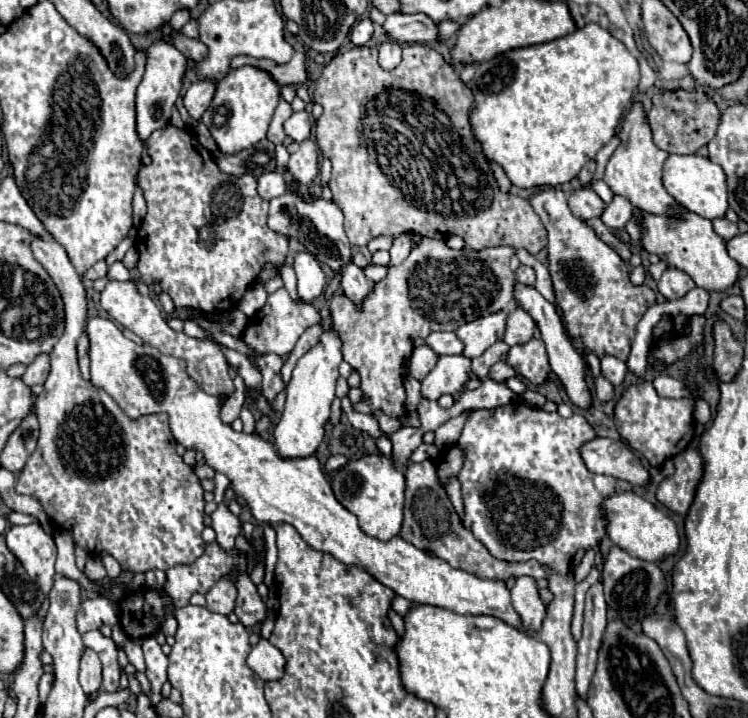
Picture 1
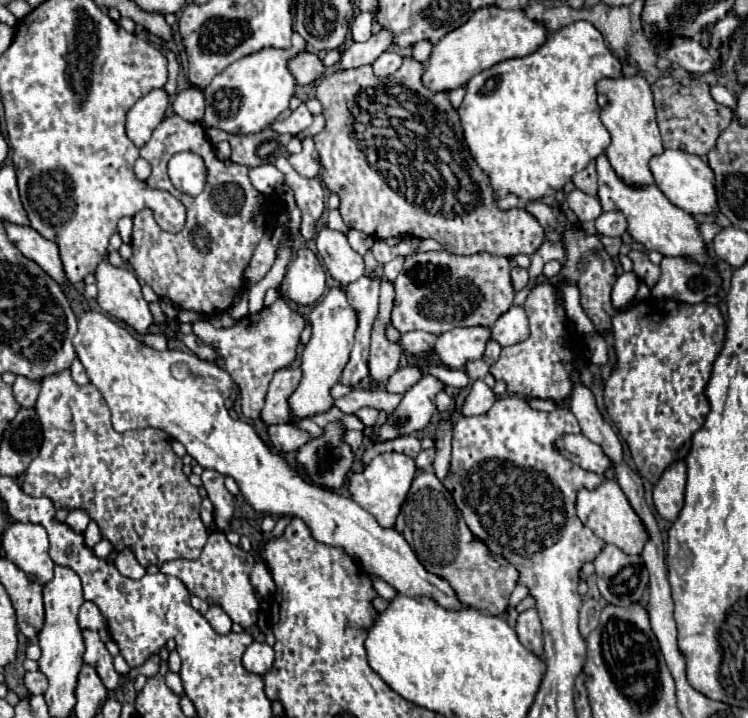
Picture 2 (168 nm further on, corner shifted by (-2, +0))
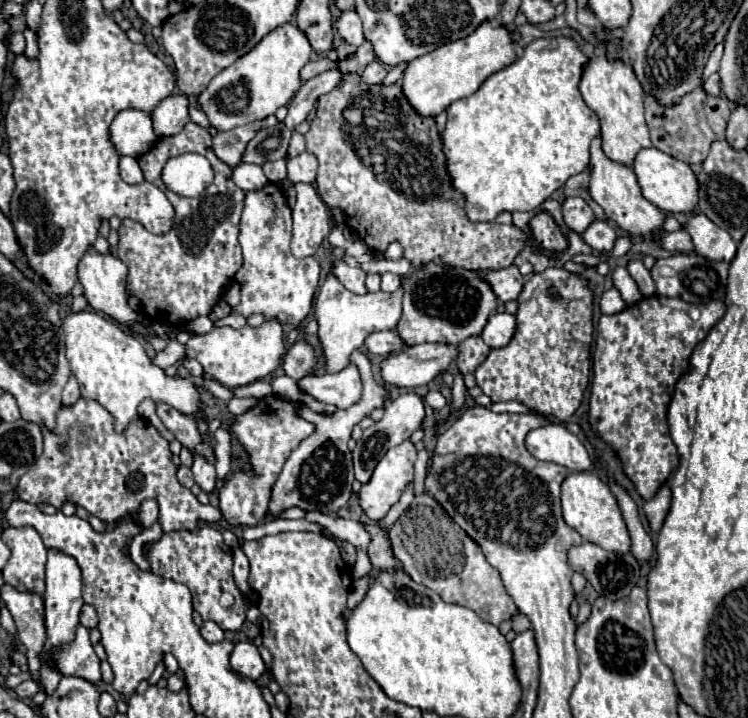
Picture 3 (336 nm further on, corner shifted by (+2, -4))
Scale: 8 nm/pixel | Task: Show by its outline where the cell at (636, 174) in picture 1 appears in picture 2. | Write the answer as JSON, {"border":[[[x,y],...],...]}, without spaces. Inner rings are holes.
{"border":[[[635,74],[631,78],[603,78],[597,84],[597,102],[601,106],[601,120],[611,134],[611,144],[607,146],[605,154],[617,172],[617,176],[631,186],[649,186],[653,184],[653,176],[649,170],[649,160],[663,152],[655,108],[653,108],[653,94],[649,82]]]}

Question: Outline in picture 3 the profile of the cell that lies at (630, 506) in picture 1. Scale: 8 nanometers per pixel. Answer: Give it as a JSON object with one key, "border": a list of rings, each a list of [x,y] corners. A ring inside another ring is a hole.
{"border":[[[577,472],[577,474],[567,476],[561,486],[561,504],[563,504],[565,522],[577,530],[587,542],[597,544],[617,554],[629,552],[631,540],[629,540],[627,526],[623,522],[621,510],[617,506],[617,500],[611,494],[609,486],[601,482],[595,472]]]}

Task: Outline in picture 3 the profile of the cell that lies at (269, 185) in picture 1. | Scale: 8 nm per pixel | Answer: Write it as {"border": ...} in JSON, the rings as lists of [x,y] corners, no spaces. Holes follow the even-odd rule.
{"border":[[[237,164],[233,168],[233,182],[243,190],[243,192],[249,192],[249,190],[261,190],[263,186],[269,184],[267,176],[263,174],[263,168],[261,166],[255,166],[255,164]]]}

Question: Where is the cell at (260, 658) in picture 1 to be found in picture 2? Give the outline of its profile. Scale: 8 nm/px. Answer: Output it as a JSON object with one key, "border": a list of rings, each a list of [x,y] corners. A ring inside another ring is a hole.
{"border":[[[253,642],[251,646],[247,646],[247,650],[243,654],[245,670],[249,670],[253,674],[259,674],[259,676],[263,676],[263,674],[267,674],[271,670],[273,660],[275,660],[273,648],[269,644],[265,644],[265,642],[263,644]]]}

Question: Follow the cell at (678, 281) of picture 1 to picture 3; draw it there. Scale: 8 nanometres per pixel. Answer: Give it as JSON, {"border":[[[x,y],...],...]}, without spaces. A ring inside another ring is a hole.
{"border":[[[673,254],[669,258],[657,260],[655,266],[651,268],[651,276],[659,296],[677,296],[691,304],[709,304],[713,300],[725,298],[727,270],[729,270],[727,262],[713,262],[701,258],[699,254]]]}

